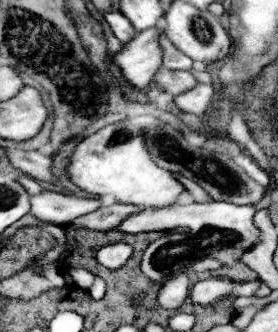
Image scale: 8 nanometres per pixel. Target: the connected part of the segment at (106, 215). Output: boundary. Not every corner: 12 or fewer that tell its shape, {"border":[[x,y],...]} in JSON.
{"border":[[99,206],[67,226],[113,230],[137,206]]}

